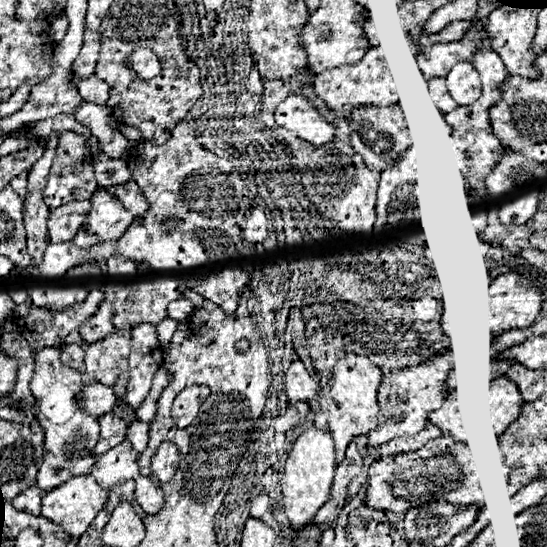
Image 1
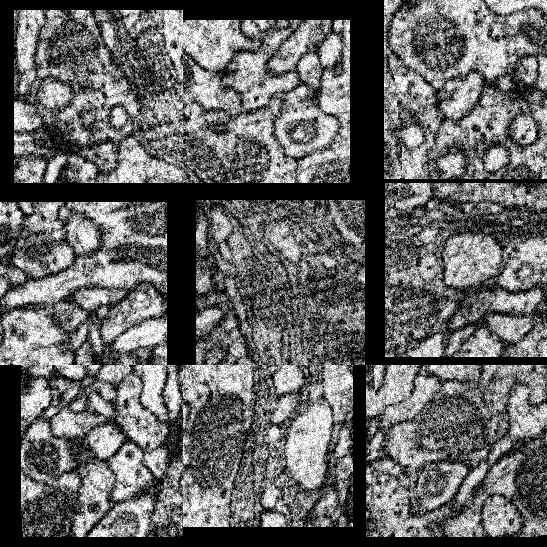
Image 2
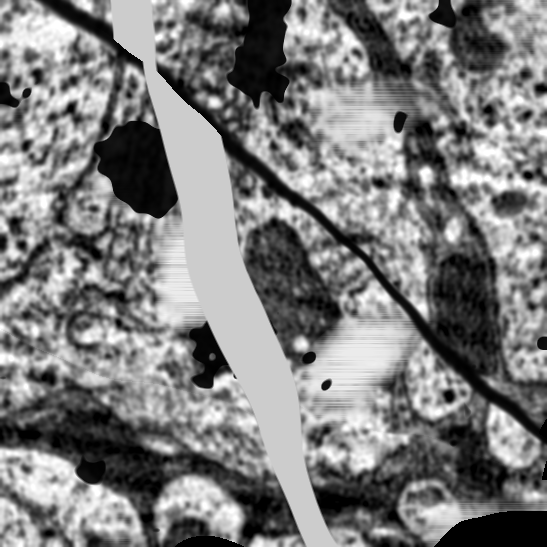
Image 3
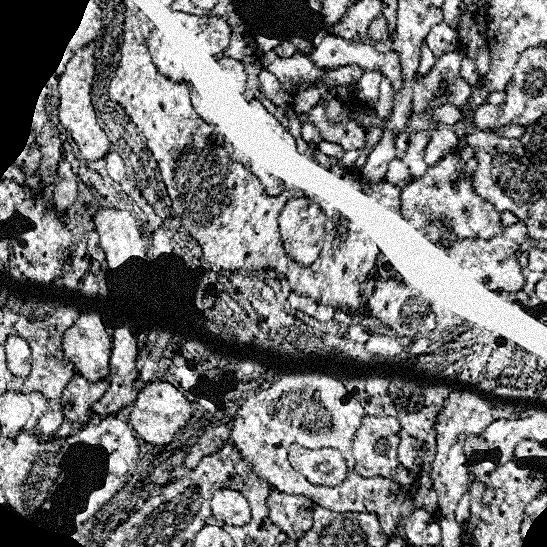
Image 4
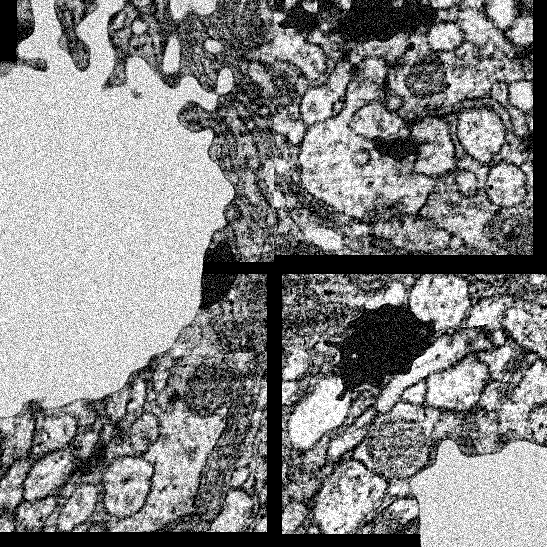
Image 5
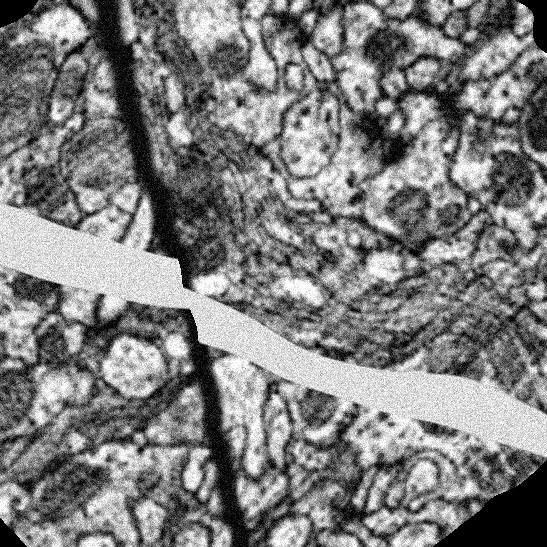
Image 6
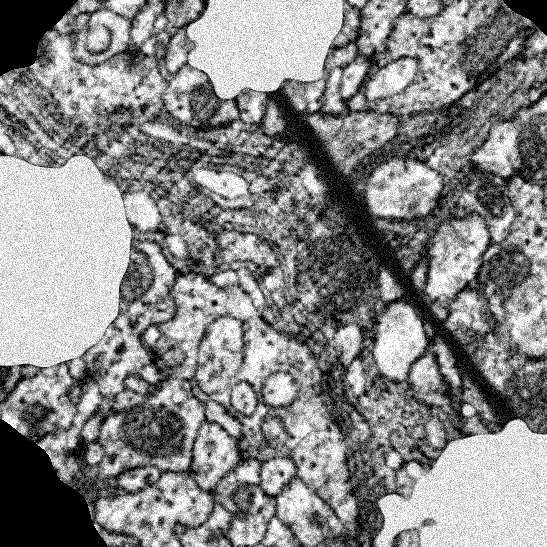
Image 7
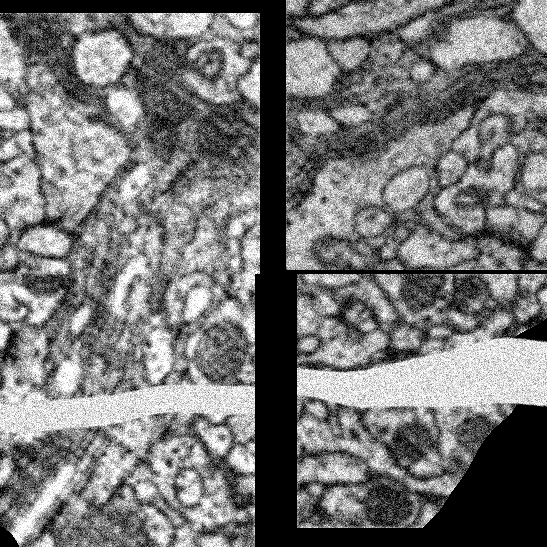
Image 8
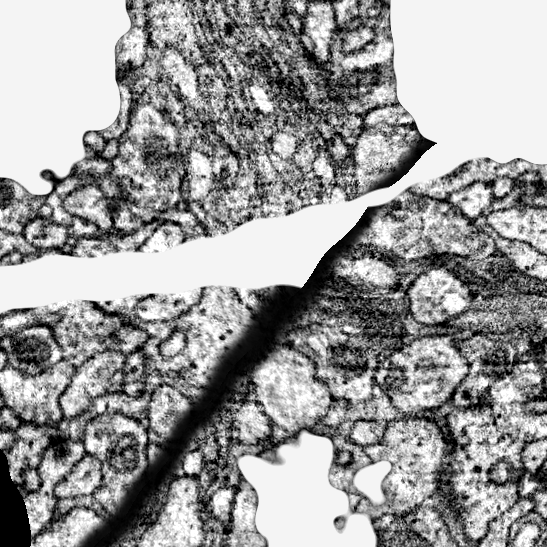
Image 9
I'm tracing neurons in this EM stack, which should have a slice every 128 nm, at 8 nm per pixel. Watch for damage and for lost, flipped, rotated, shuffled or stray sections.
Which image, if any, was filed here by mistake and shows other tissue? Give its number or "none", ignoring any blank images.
3

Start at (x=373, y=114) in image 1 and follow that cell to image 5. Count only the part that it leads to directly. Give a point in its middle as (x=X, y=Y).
(x=322, y=104)

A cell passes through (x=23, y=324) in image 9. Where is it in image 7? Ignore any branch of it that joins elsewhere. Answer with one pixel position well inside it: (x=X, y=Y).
(x=159, y=432)

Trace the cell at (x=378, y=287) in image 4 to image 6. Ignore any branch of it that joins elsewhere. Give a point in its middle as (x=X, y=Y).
(x=456, y=246)

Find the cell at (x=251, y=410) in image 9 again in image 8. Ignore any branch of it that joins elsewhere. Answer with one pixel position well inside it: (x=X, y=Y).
(x=350, y=53)

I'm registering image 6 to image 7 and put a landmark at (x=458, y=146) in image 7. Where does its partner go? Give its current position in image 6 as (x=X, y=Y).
(x=86, y=405)

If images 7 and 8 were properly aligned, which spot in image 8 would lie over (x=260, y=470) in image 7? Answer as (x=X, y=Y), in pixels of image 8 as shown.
(x=442, y=190)

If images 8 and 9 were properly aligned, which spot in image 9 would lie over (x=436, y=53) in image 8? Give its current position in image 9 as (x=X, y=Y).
(x=202, y=492)

